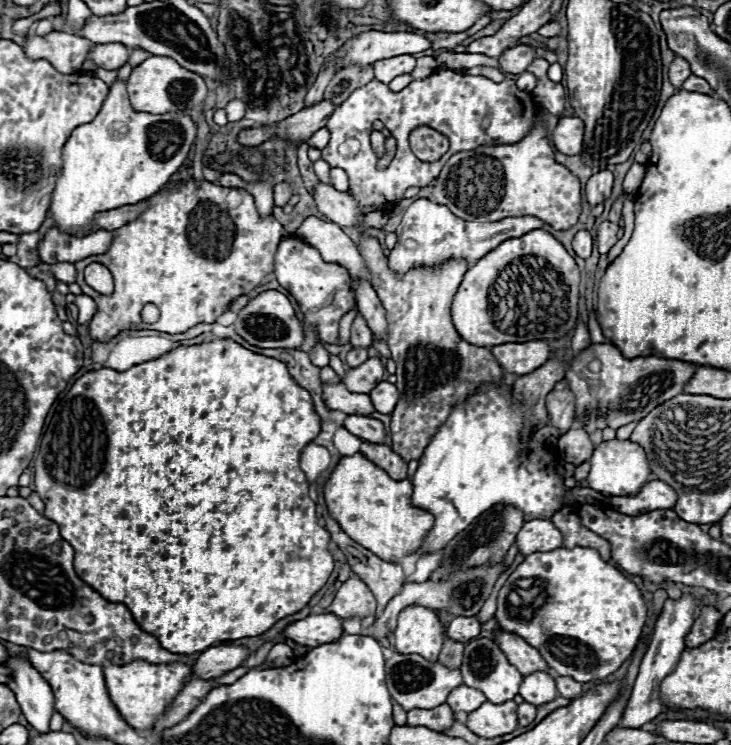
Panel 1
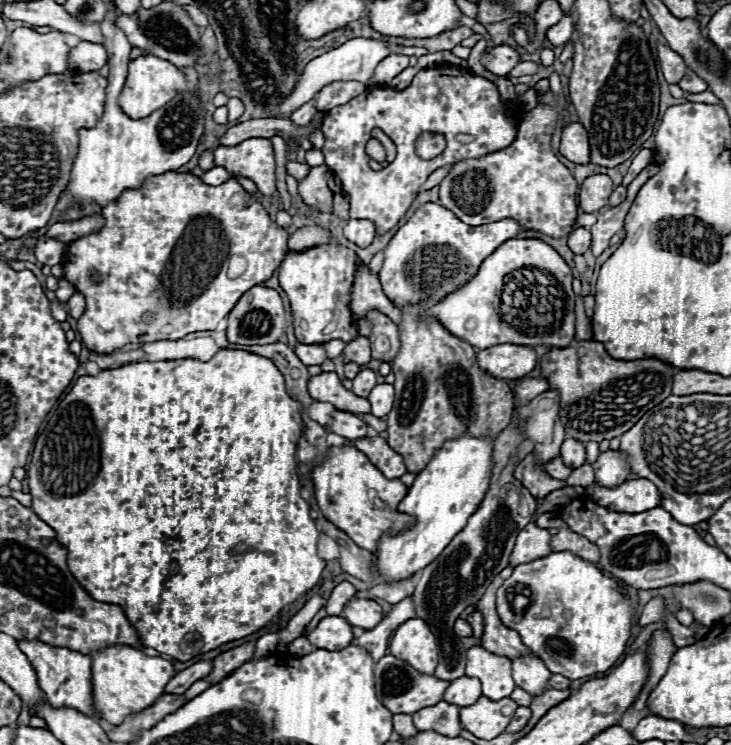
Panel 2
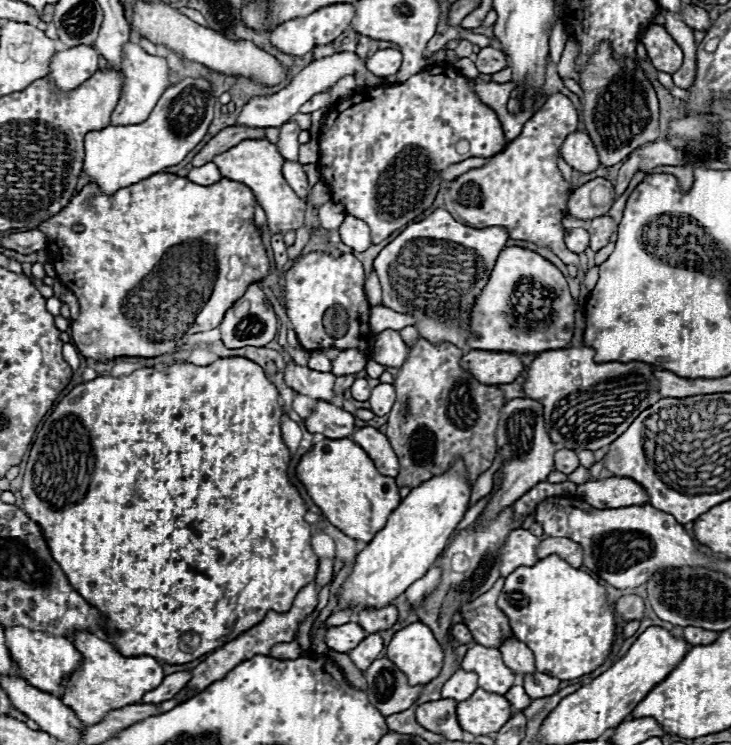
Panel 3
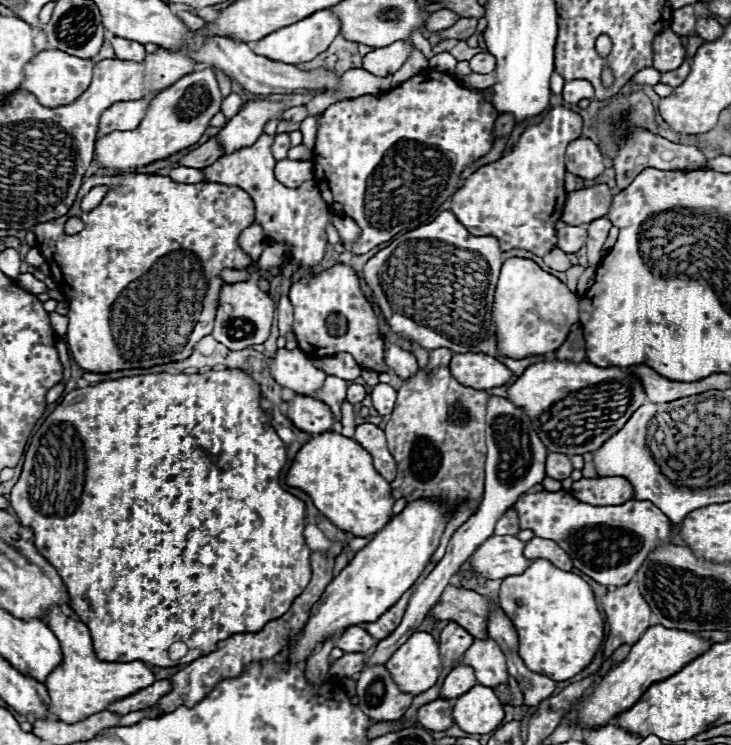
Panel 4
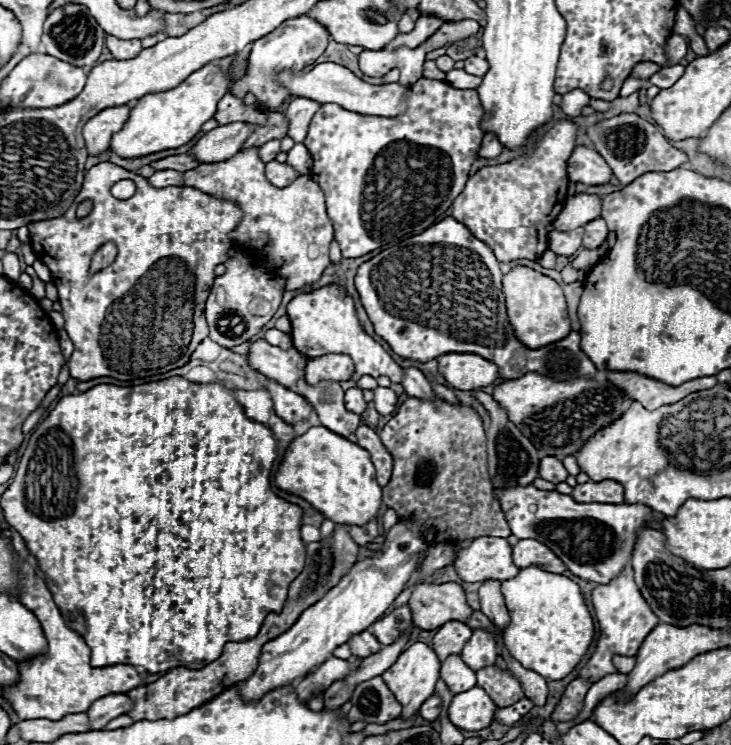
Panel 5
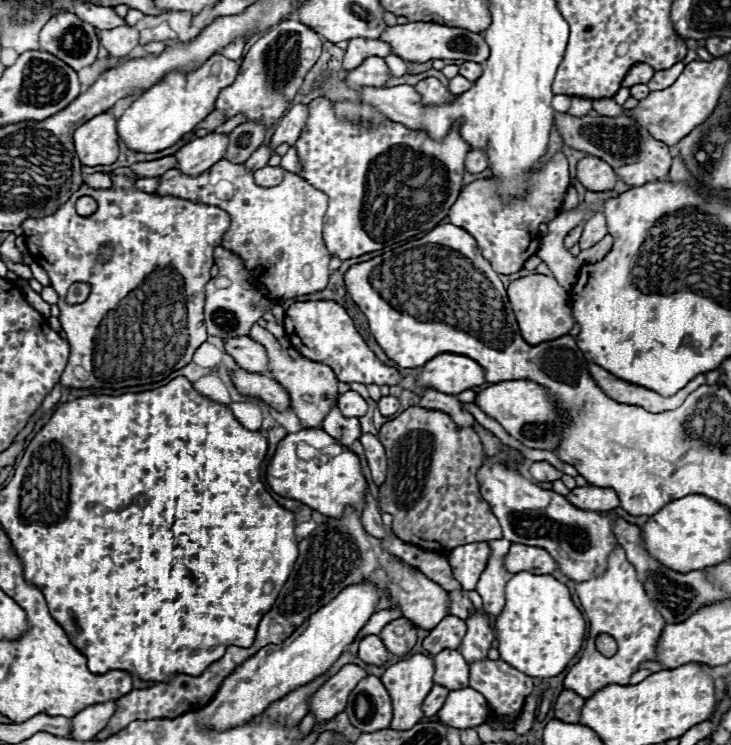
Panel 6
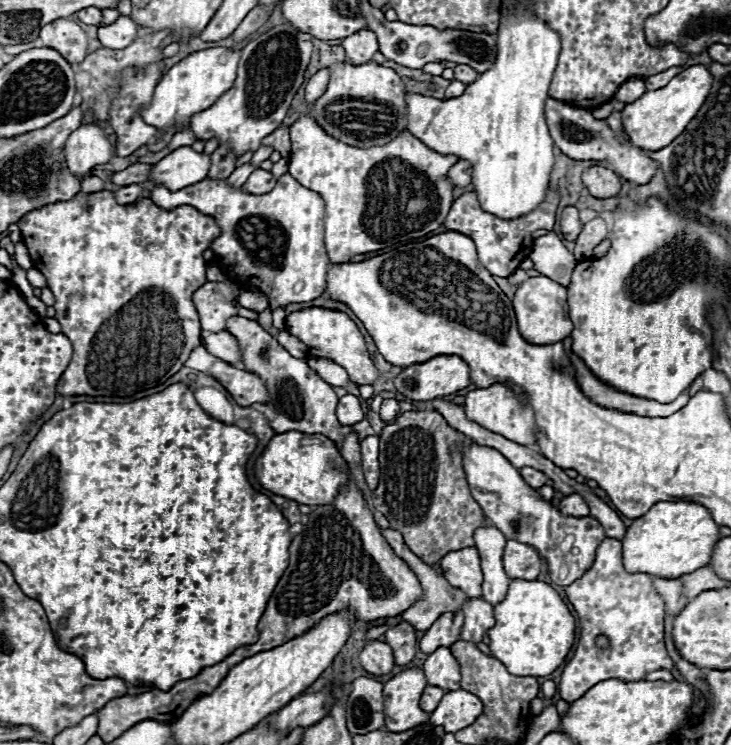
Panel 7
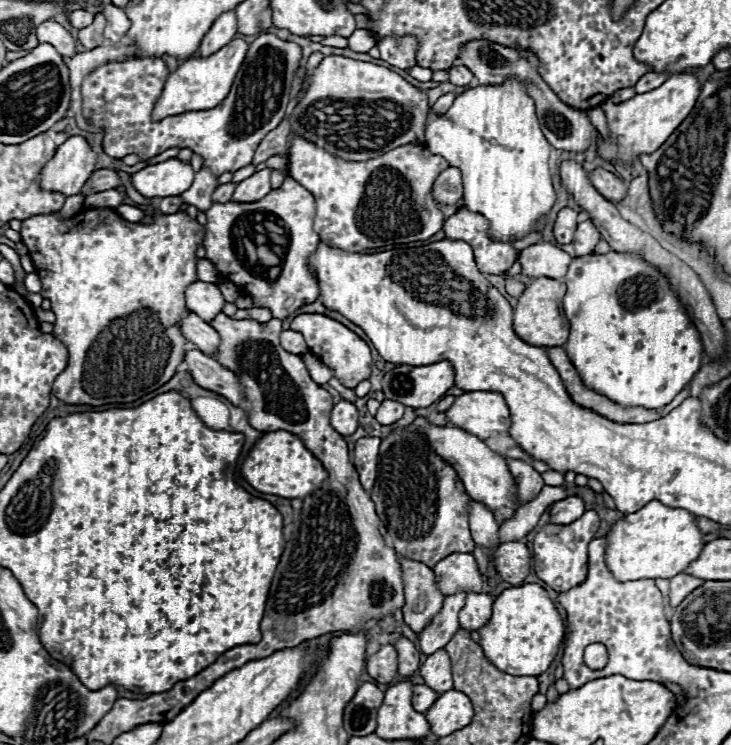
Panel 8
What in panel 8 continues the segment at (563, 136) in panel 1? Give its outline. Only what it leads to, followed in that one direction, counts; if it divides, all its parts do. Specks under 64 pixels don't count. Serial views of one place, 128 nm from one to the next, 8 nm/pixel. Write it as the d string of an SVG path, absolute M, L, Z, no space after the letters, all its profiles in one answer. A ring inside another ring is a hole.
M604 168L592 170L590 172L590 182L606 200L620 202L626 196L626 184L618 176L614 176L612 172L608 172Z

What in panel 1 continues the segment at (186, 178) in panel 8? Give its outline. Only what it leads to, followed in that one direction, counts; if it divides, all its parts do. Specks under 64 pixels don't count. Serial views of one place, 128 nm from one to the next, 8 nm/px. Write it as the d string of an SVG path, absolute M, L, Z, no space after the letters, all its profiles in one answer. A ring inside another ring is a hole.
M370 30L370 32L362 32L360 36L348 40L340 52L344 52L342 56L342 64L340 68L348 66L348 64L374 64L376 60L384 60L384 58L392 58L392 56L400 56L400 54L418 54L424 50L430 50L432 42L418 32L378 32L378 30Z

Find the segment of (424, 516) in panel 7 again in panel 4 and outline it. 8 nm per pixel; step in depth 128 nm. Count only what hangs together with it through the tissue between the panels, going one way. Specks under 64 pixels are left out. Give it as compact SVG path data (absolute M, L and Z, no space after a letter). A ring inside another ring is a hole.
M438 348L428 352L428 366L418 368L418 372L404 380L402 388L398 390L398 400L394 412L390 414L390 422L386 424L384 432L388 438L388 448L398 464L398 476L390 484L394 498L406 498L412 502L416 498L440 498L448 502L452 508L460 504L472 504L478 508L482 500L482 486L484 486L484 462L486 462L486 444L484 444L484 430L486 430L486 406L490 394L486 390L474 390L462 386L450 372L450 360L454 352L448 348ZM512 510L512 514L504 514L498 520L494 534L496 536L506 536L506 534L518 534L518 530L520 530L520 526L518 526L518 514L516 514L516 510Z

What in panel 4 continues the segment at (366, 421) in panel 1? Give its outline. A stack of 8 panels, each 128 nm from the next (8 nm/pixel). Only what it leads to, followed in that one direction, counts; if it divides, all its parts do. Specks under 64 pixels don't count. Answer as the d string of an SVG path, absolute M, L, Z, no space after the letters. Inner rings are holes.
M294 396L288 402L288 418L296 428L308 434L324 434L324 432L342 432L340 420L324 406L324 402L310 396Z

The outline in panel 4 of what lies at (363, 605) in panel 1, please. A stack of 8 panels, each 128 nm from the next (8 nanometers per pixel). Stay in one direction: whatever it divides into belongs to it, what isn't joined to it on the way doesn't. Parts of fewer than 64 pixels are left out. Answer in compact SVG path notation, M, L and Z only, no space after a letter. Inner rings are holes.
M408 590L390 610L386 610L376 622L364 622L360 626L364 626L364 630L368 630L368 634L372 634L372 638L384 640L388 634L392 634L392 630L396 630L396 626L402 622L402 616L406 612L406 604L410 598L412 590Z

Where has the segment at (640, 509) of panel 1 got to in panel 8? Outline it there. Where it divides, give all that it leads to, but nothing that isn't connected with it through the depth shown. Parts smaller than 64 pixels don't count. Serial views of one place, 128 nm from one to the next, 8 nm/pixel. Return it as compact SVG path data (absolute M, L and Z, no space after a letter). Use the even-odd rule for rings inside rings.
M568 496L560 502L554 502L554 506L550 510L550 520L556 524L570 524L570 522L578 520L584 512L586 512L584 500L578 496Z

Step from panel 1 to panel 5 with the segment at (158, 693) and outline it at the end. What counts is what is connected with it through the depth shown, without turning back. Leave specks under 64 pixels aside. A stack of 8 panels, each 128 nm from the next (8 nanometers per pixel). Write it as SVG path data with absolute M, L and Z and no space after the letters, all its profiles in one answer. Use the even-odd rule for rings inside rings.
M22 568L22 594L20 602L36 614L42 624L44 636L48 640L46 656L20 662L20 684L12 688L4 688L4 698L12 704L18 712L20 720L32 718L64 718L64 714L78 714L86 712L92 702L108 696L108 694L126 694L136 686L144 686L142 676L134 666L116 664L104 668L90 666L90 648L86 646L84 638L72 630L66 620L62 618L54 598L42 578L34 574L34 568Z

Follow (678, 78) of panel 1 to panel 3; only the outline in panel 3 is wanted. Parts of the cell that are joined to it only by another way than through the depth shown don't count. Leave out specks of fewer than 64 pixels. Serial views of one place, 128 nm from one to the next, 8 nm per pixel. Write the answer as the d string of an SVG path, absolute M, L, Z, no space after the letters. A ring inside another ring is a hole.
M650 24L642 36L642 42L656 70L674 74L682 66L682 50L666 32L664 26Z

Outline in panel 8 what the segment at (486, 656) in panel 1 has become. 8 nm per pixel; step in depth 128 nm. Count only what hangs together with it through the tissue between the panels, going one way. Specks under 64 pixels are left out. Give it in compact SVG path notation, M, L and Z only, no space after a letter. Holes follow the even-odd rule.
M468 594L466 606L460 610L460 626L466 632L480 630L492 616L492 602L490 594Z

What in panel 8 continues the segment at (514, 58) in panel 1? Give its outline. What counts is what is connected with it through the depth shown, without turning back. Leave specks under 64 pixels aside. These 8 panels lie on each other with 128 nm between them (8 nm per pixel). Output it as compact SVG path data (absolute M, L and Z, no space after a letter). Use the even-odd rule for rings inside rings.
M452 66L448 72L450 72L450 82L456 86L468 86L474 80L474 74L464 66Z

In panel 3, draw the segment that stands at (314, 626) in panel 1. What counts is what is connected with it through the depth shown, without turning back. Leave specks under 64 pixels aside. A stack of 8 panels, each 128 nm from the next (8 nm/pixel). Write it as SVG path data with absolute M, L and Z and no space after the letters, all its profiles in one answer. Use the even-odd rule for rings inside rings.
M354 622L326 628L326 634L324 634L326 646L336 652L348 652L352 650L352 646L358 646L364 638L366 638L366 632Z

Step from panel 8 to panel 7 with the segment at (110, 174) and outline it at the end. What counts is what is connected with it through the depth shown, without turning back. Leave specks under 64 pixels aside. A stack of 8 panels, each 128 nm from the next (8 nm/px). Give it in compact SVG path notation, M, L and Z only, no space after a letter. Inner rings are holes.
M136 162L136 164L128 166L126 170L116 172L116 174L112 176L112 182L118 184L118 186L128 186L128 184L146 184L150 172L152 172L152 164Z

